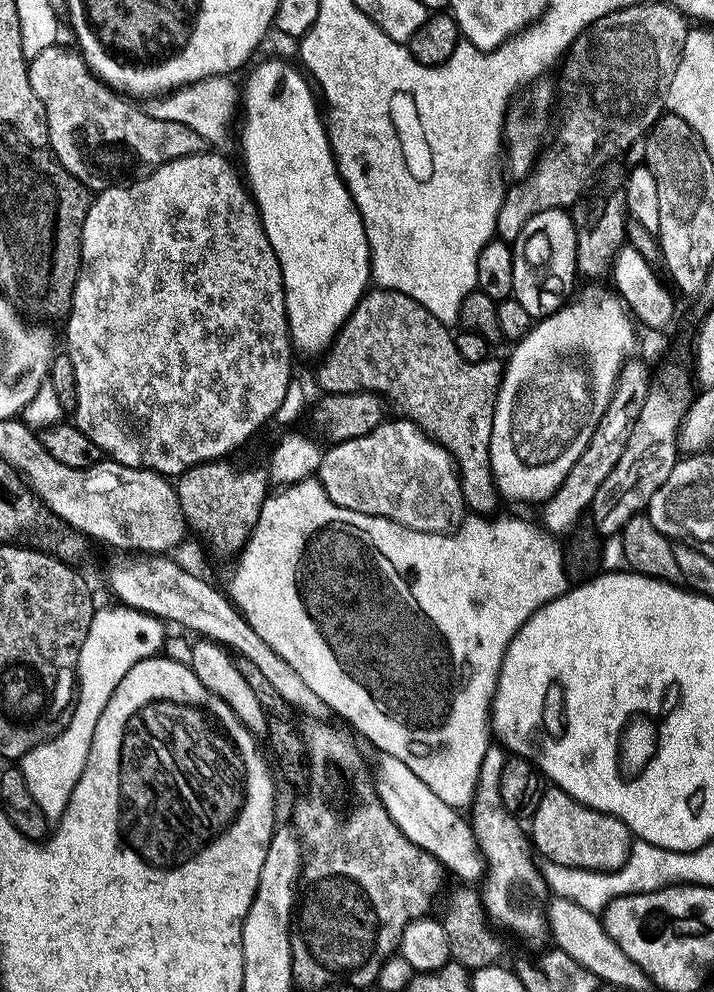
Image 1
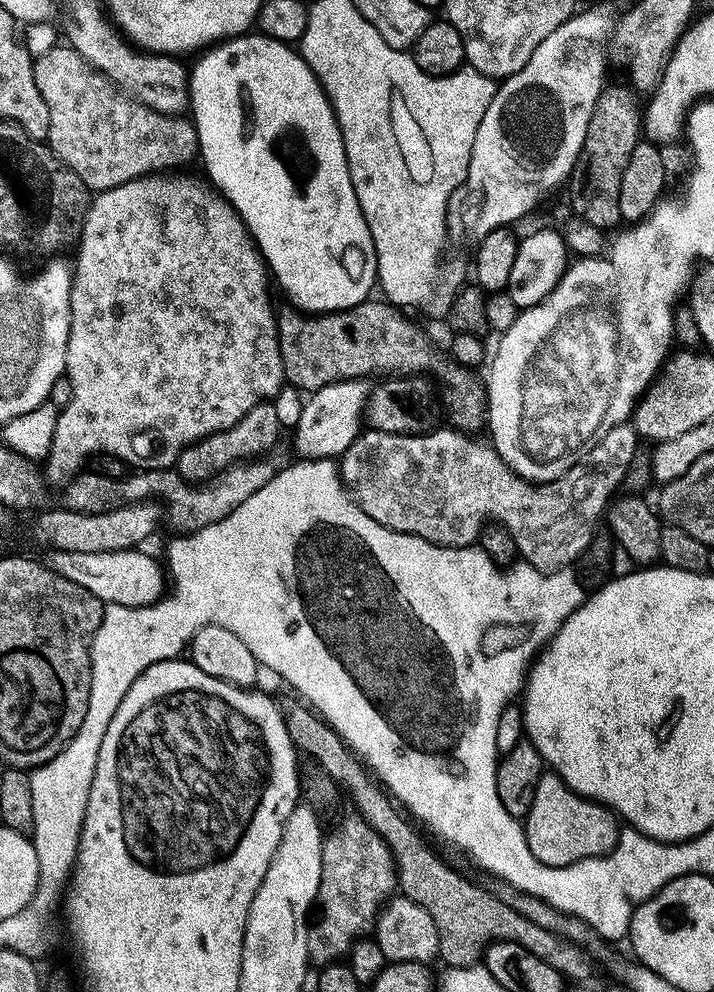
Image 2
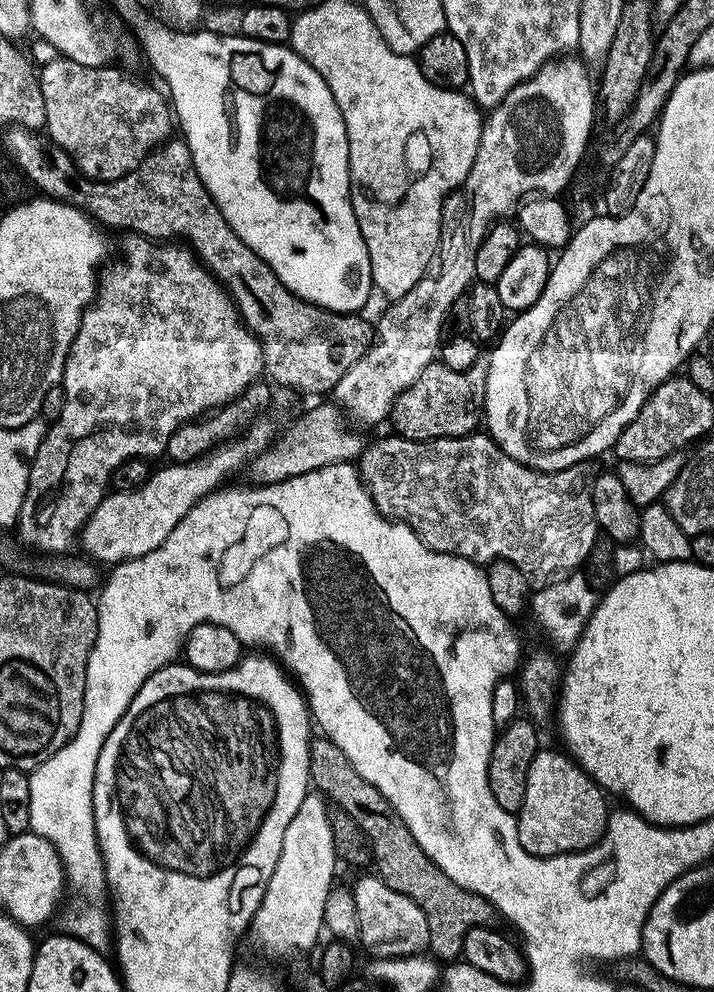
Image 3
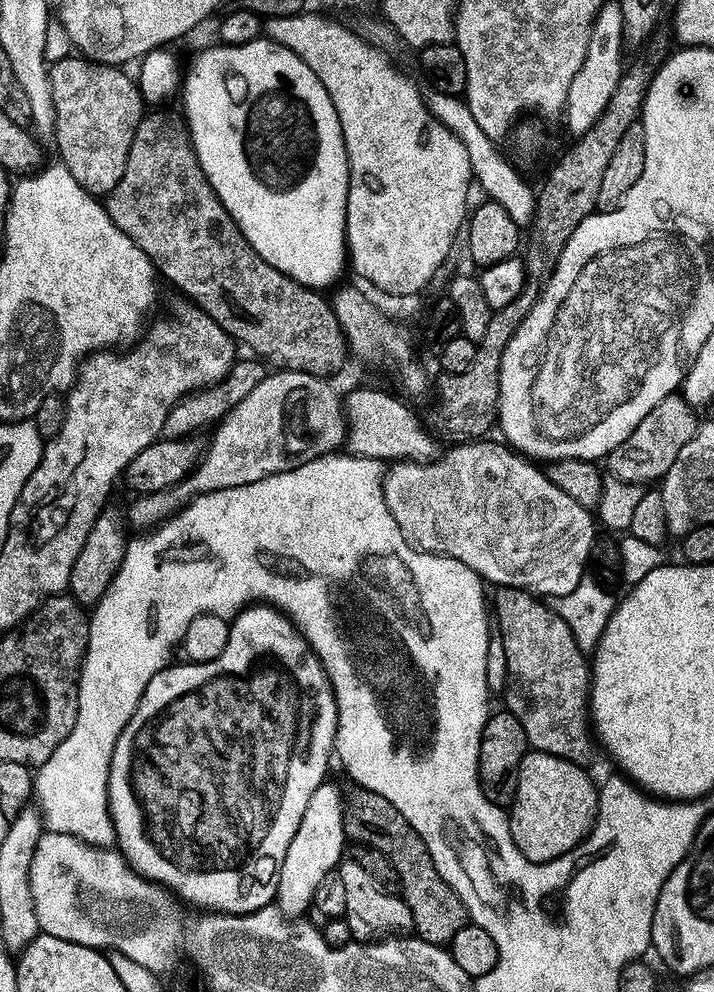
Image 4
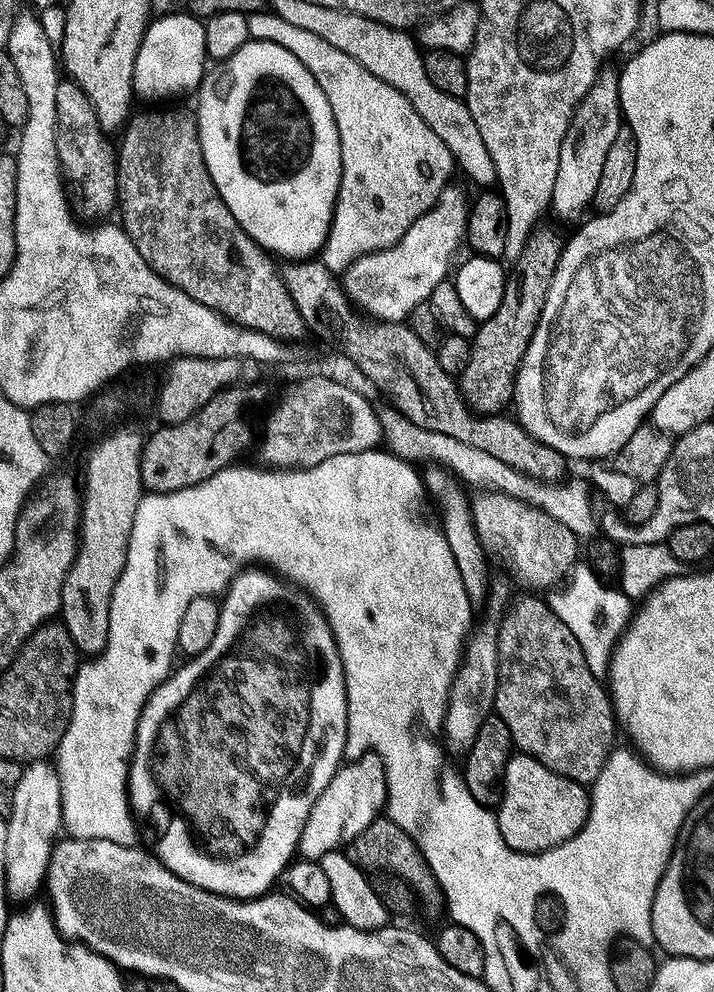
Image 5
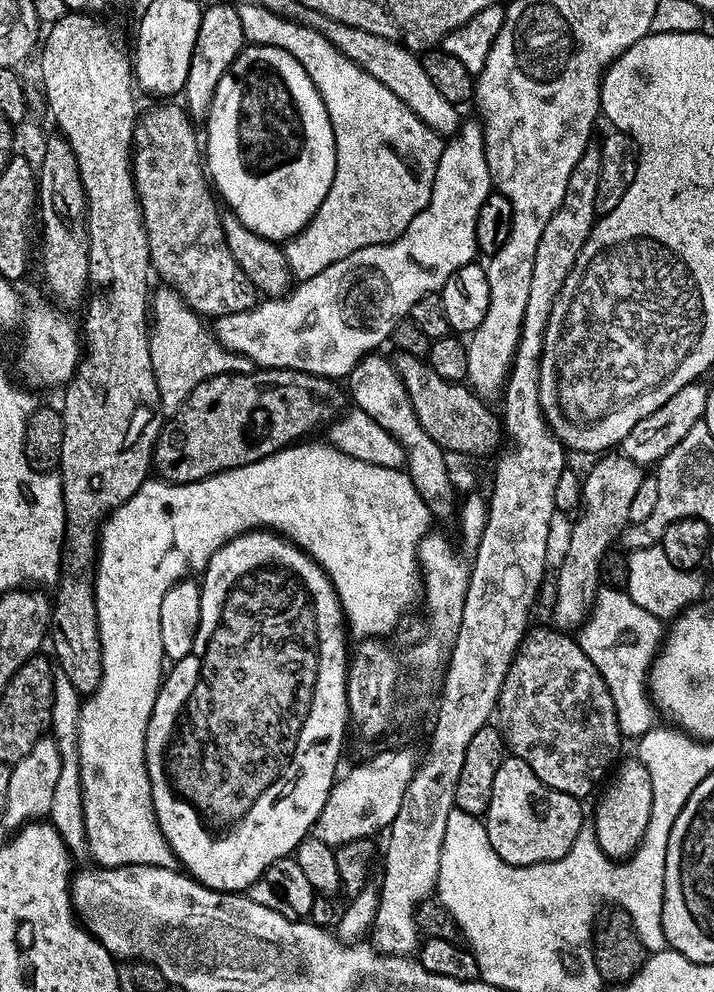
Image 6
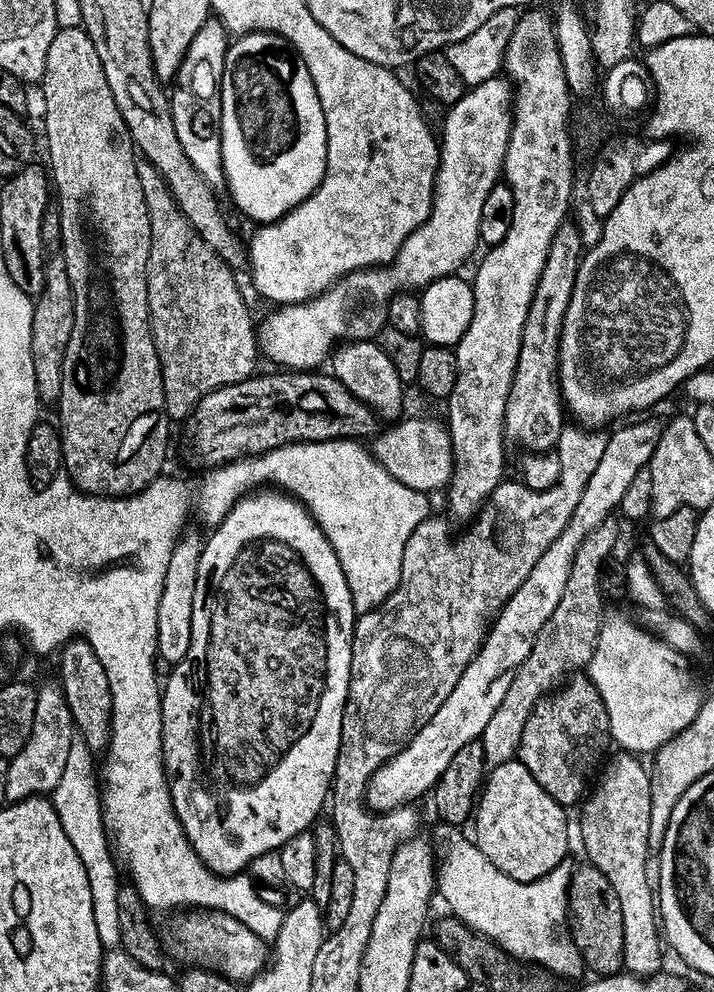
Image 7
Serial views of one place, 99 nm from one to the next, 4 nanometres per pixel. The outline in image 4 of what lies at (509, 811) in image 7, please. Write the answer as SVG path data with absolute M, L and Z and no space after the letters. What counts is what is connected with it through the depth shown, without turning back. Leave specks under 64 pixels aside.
M529 751L520 760L516 795L510 804L512 841L528 860L550 861L587 837L598 815L598 788L571 759Z

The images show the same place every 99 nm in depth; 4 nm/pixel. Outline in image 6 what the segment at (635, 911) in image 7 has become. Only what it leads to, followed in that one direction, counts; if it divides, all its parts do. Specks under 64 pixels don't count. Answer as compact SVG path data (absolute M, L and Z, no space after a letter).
M631 758L620 764L596 804L592 827L603 852L612 859L622 860L635 852L637 845L644 839L650 807L653 806L653 792L650 774L641 761Z

